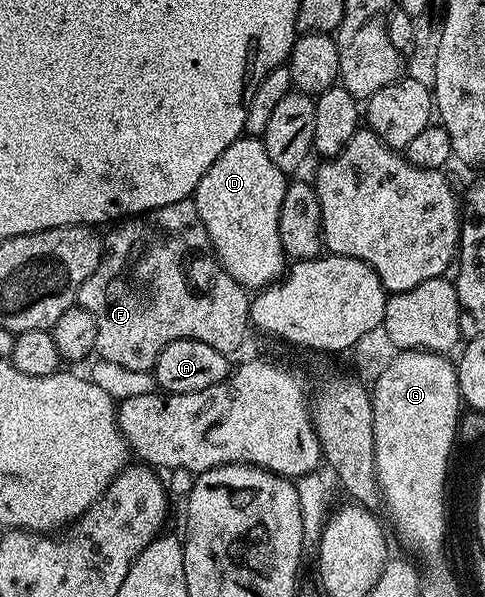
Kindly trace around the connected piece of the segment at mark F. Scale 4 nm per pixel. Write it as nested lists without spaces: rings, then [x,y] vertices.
[[[194,200],[150,209],[148,213],[120,220],[112,229],[115,230],[103,241],[102,259],[93,275],[81,283],[77,298],[78,304],[97,319],[95,353],[102,360],[118,363],[129,371],[151,371],[157,355],[177,339],[191,337],[228,355],[242,347],[251,320],[251,297],[219,264]]]

